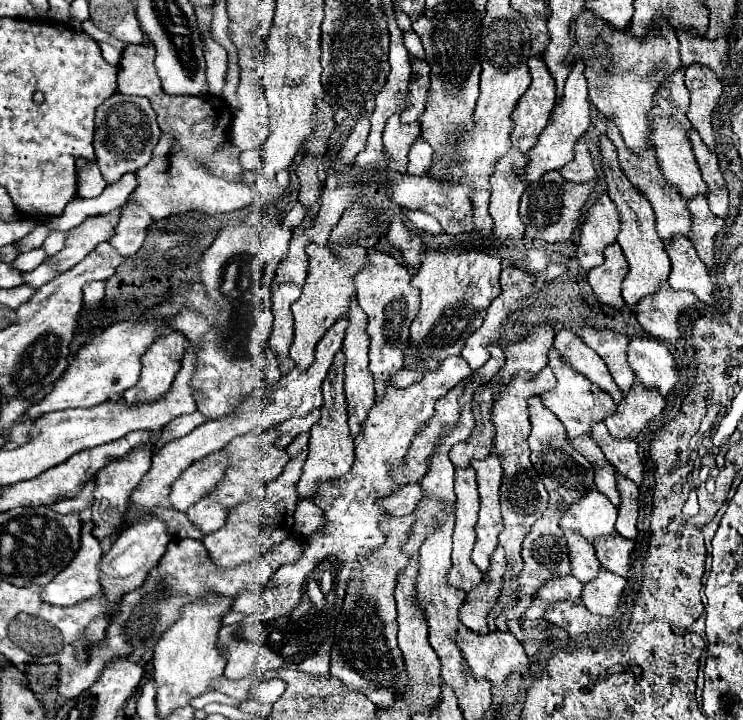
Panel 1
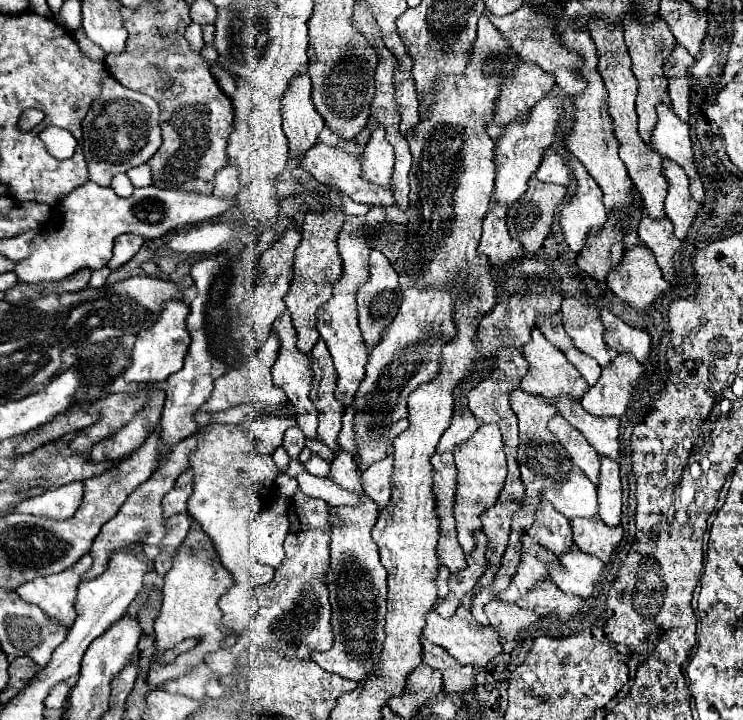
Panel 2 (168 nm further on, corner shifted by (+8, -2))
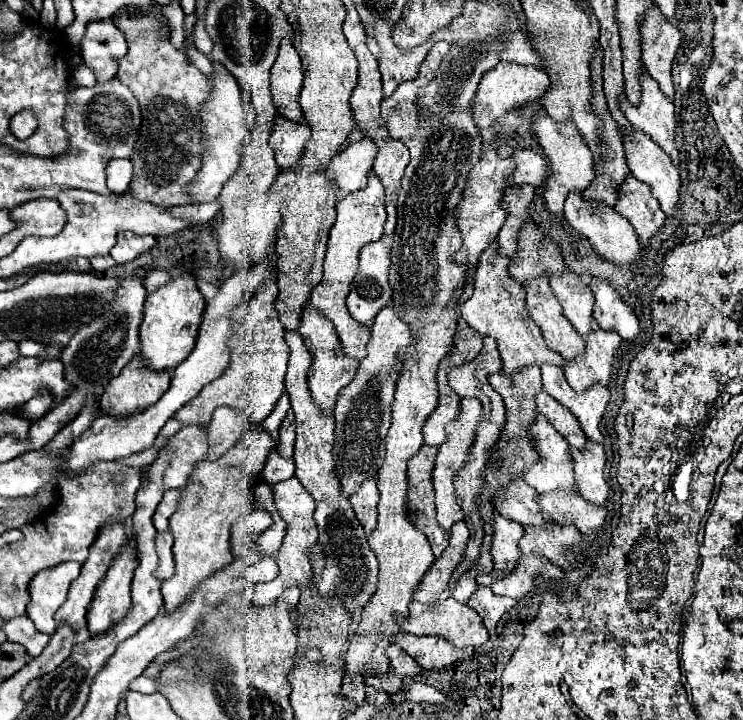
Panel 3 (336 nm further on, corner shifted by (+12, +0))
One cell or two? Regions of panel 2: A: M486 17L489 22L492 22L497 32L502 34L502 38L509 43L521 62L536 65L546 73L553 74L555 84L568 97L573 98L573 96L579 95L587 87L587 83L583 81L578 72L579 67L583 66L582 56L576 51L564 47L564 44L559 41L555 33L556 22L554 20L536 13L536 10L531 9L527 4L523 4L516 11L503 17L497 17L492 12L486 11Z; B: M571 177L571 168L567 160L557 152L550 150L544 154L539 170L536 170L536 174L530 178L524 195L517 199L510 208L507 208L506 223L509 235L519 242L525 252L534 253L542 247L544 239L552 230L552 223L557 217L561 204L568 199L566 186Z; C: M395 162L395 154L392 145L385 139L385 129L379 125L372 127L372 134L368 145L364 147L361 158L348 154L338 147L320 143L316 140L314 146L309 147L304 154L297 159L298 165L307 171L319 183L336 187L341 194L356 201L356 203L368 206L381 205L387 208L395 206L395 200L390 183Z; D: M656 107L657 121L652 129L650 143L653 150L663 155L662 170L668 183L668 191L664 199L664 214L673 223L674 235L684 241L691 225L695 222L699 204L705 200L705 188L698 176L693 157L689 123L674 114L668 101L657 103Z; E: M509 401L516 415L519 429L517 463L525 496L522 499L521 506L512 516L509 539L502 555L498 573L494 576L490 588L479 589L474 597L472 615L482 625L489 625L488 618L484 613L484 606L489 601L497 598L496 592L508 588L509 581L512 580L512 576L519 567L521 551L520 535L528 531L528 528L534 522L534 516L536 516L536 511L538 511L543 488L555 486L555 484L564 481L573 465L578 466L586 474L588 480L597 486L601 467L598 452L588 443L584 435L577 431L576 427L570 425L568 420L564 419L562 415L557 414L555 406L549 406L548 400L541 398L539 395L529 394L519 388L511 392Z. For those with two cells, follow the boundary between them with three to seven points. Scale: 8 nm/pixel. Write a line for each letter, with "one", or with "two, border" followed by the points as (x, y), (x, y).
A: one
B: two, border (533, 175), (544, 182), (565, 186)
C: two, border (360, 159), (360, 171), (365, 179), (376, 185), (388, 186)
D: two, border (663, 158), (671, 159), (685, 172), (691, 196), (698, 204)
E: two, border (556, 413), (546, 426), (574, 464)

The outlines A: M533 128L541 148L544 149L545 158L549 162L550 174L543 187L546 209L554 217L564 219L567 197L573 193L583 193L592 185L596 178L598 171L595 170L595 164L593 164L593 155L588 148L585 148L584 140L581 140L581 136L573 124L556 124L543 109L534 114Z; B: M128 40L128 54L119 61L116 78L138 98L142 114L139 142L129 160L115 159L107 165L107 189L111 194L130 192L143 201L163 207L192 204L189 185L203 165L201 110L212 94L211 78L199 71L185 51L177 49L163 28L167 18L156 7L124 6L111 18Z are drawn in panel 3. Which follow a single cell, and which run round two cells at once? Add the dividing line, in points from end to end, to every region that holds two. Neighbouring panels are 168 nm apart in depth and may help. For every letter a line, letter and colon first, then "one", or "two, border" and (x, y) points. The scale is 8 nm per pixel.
A: one
B: two, border (129, 159), (132, 163), (132, 173), (128, 191)

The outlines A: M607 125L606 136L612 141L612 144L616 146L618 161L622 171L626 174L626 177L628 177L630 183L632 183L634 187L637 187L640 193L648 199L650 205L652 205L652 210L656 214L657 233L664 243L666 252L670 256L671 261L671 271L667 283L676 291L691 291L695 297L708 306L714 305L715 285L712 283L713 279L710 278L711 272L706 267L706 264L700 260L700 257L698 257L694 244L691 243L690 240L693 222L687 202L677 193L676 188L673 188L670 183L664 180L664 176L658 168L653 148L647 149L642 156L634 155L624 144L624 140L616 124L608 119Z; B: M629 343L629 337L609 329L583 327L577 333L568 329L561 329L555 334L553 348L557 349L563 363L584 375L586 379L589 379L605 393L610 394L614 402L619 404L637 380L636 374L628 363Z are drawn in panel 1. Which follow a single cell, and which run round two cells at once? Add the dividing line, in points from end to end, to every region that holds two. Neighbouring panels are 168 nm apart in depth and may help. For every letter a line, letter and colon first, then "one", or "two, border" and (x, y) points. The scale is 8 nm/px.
A: two, border (689, 239), (682, 235), (677, 235), (669, 245), (665, 246)
B: two, border (577, 333), (603, 360), (615, 384), (624, 394)

